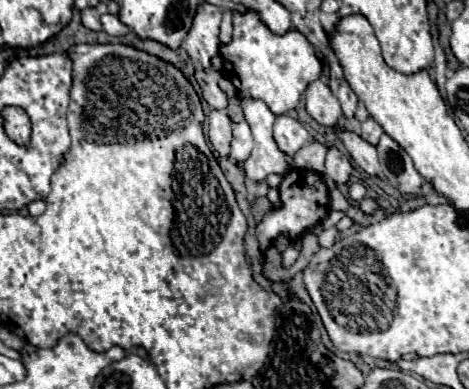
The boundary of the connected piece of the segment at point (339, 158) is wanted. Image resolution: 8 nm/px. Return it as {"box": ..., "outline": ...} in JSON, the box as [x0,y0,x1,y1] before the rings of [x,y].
{"box":[325,148,353,184],"outline":[[[329,148],[327,152],[327,160],[325,160],[325,174],[337,184],[349,184],[349,178],[351,178],[351,172],[353,172],[353,166],[349,162],[349,158],[345,158],[337,148]]]}

